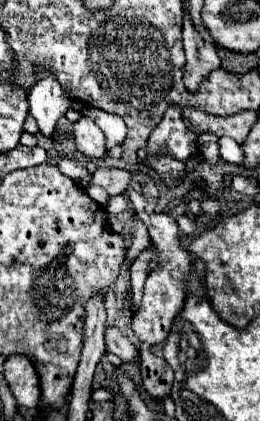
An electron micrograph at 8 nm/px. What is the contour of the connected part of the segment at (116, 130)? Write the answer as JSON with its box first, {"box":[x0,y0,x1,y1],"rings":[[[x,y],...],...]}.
{"box":[81,106,127,148],"rings":[[[85,106],[81,112],[83,112],[83,116],[95,116],[95,124],[103,130],[103,134],[107,138],[107,148],[123,144],[125,134],[127,134],[127,126],[121,116],[109,114],[101,108],[91,108],[91,106]]]}

